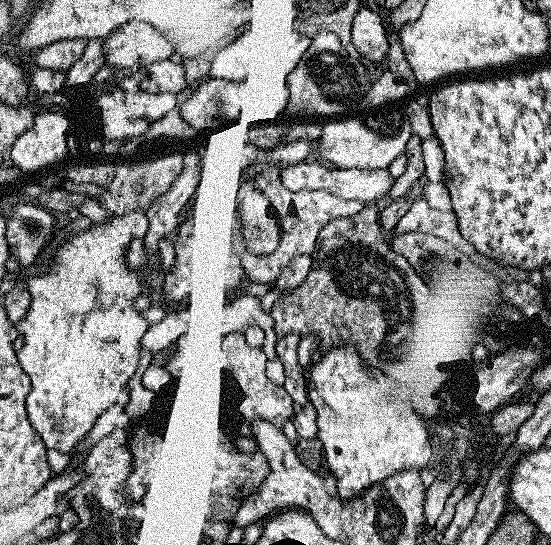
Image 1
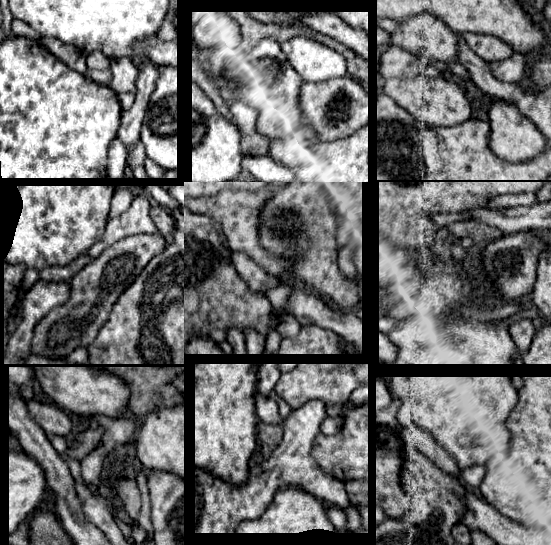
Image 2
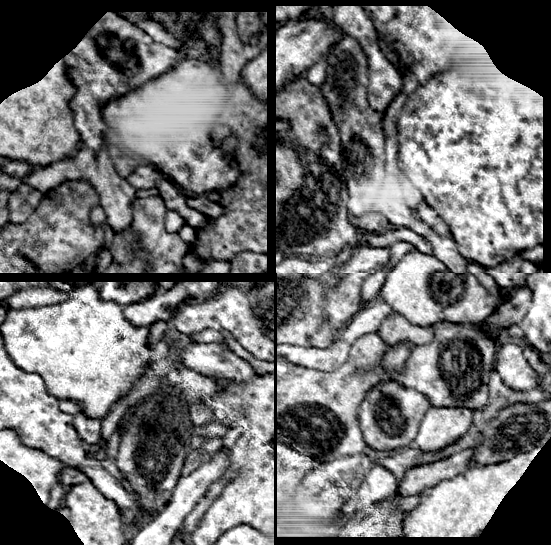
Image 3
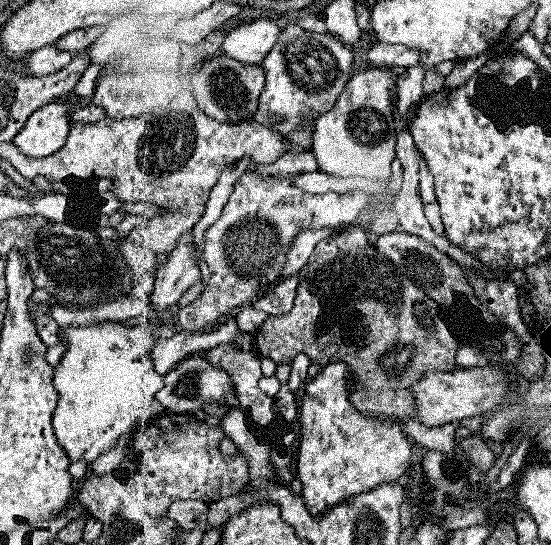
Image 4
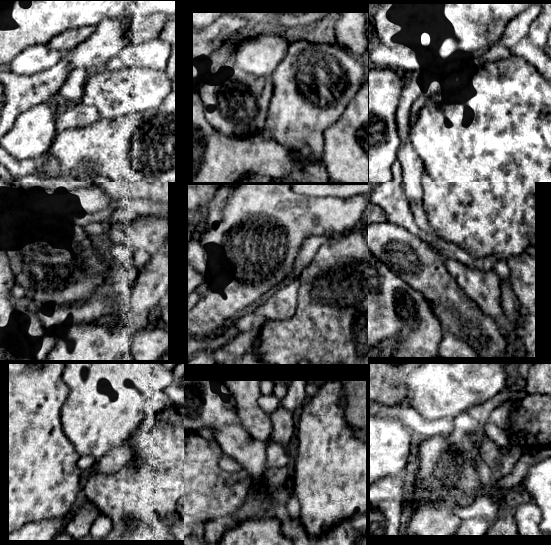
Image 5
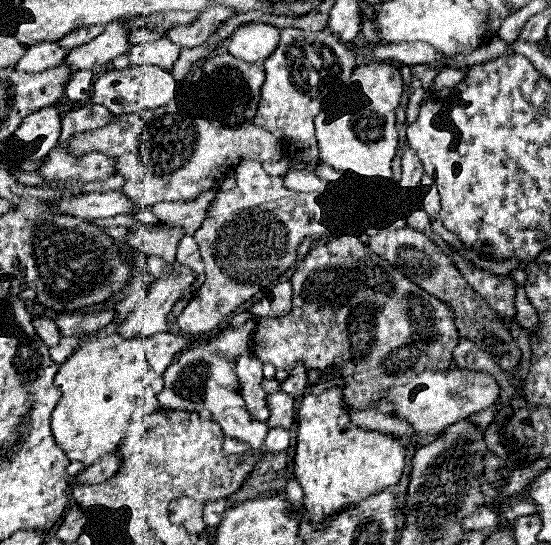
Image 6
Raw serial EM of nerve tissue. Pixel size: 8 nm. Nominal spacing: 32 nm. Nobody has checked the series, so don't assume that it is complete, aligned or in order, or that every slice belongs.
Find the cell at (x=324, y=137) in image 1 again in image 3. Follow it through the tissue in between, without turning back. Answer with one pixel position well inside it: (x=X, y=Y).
(x=429, y=283)

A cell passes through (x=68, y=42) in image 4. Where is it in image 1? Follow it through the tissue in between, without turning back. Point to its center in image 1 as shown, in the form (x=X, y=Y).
(x=59, y=56)

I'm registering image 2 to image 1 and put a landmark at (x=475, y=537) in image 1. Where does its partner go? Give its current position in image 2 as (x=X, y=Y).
(x=86, y=535)

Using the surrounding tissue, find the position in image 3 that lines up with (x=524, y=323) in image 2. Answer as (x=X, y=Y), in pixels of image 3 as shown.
(x=96, y=439)

